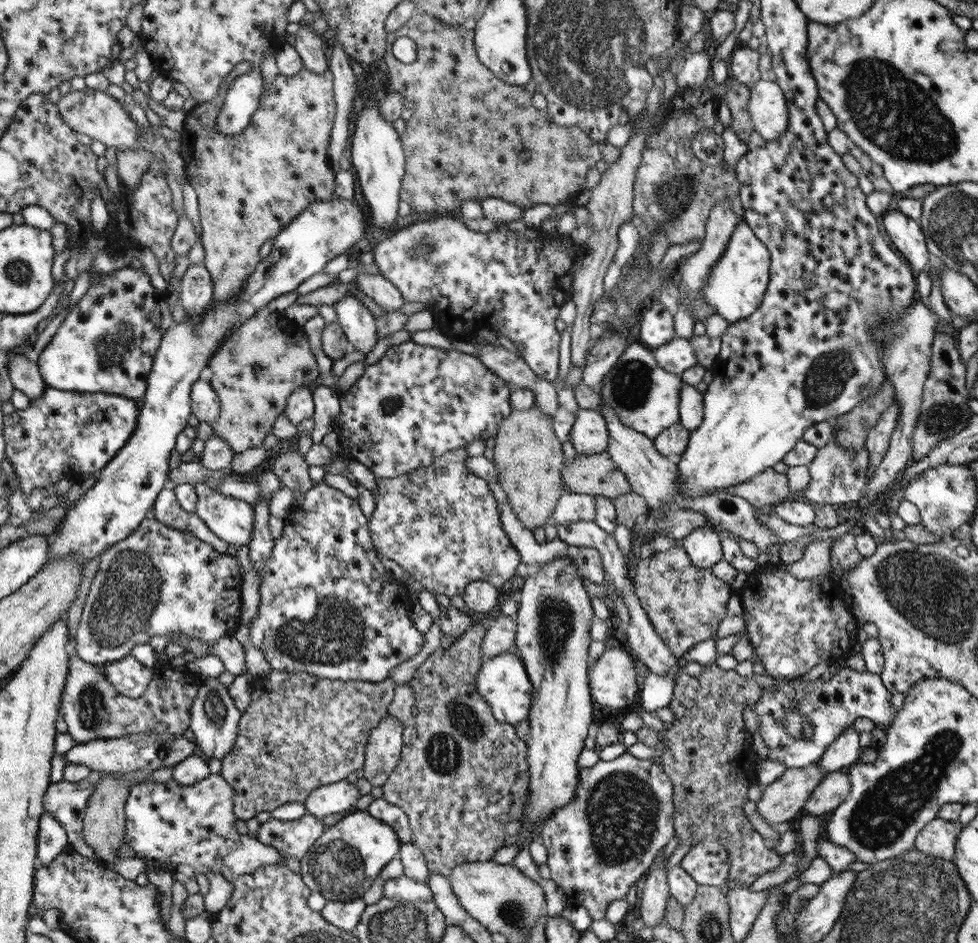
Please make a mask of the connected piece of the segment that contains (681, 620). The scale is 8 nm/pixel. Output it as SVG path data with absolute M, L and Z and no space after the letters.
M679 542L670 546L669 550L658 551L652 557L640 559L633 582L640 605L646 611L652 626L676 657L688 652L696 643L714 636L718 630L718 624L727 616L726 606L734 593L732 587L727 582L716 578L711 569L695 567Z

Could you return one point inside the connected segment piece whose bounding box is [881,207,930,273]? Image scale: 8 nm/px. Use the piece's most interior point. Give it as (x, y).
(906, 234)

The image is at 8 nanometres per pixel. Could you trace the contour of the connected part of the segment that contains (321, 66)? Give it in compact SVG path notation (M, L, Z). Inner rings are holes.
M302 26L295 33L293 48L300 54L305 68L317 75L324 75L329 70L329 60L325 58L325 45L322 39Z

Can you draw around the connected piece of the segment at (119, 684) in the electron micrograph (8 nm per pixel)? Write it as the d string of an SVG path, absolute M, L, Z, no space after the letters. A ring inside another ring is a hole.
M131 654L126 659L120 659L104 666L106 680L124 696L142 696L149 690L152 679L155 676L155 668L150 669L141 661L136 660Z

